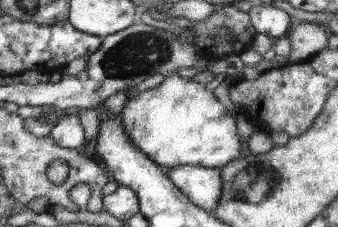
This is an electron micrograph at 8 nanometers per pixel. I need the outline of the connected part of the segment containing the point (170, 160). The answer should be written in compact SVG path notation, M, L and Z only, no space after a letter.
M177 72L167 75L157 88L129 98L123 105L120 119L133 146L164 170L181 165L222 170L246 151L237 136L233 113L227 114L225 106L207 92L205 85L181 78Z

